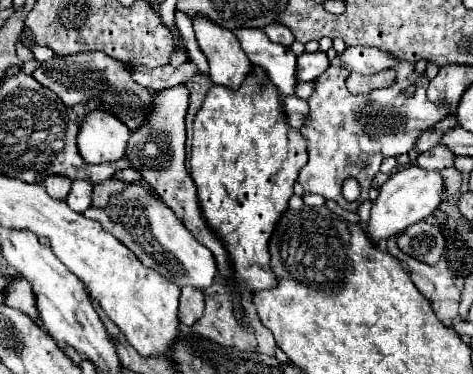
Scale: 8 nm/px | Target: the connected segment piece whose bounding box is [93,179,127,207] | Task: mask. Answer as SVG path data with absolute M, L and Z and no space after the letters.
M107 179L95 185L93 189L93 207L103 207L105 201L115 195L115 191L121 191L127 183L125 181L117 181L117 179Z

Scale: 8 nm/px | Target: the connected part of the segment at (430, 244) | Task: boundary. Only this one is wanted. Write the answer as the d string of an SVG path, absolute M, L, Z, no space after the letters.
M419 221L411 227L407 227L401 235L397 235L397 247L427 265L435 265L445 251L445 239L437 227L433 227L427 221Z

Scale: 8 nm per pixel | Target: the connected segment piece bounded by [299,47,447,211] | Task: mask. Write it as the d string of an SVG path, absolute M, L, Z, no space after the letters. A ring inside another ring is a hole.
M347 47L343 55L337 55L329 69L319 75L319 79L315 81L315 89L311 93L311 97L307 99L309 103L309 115L305 119L305 125L299 127L299 133L303 135L303 139L307 141L307 153L309 153L309 163L303 167L303 171L299 173L299 183L303 185L303 189L307 193L319 193L325 199L333 199L337 201L343 209L347 211L357 211L357 207L367 199L369 187L373 177L379 173L379 165L385 157L397 157L401 153L409 153L415 147L417 137L421 135L421 131L429 129L433 123L437 123L437 119L447 117L445 111L441 111L441 107L437 107L435 103L429 103L425 91L427 91L427 77L421 75L417 77L413 71L411 63L397 63L393 59L389 59L383 51L377 51L373 47ZM383 69L393 69L397 73L395 83L391 87L383 87L383 89L373 89L367 95L351 95L345 87L345 79L349 73L361 73L361 75L375 75ZM415 85L415 95L413 97L405 97L403 89ZM347 177L355 177L361 185L361 195L357 201L347 201L341 193L343 181Z

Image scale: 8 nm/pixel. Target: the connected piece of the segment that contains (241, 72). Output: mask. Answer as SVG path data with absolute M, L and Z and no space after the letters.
M197 19L193 29L201 51L209 61L211 81L229 89L241 87L241 83L253 71L253 65L237 43L237 37L229 29L205 23L205 19Z

